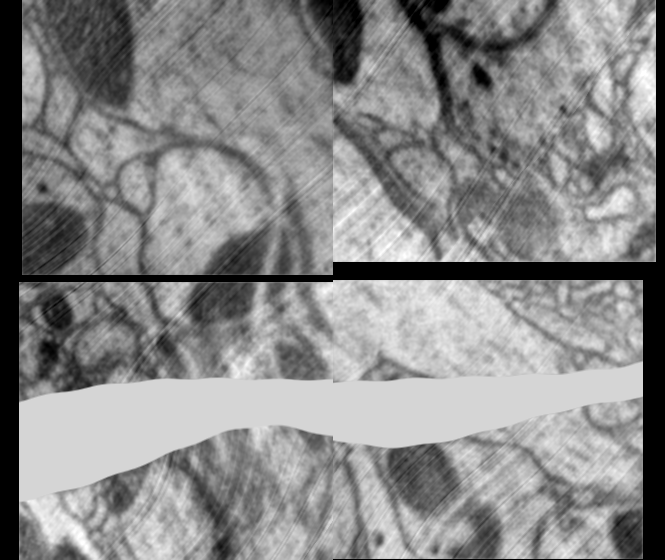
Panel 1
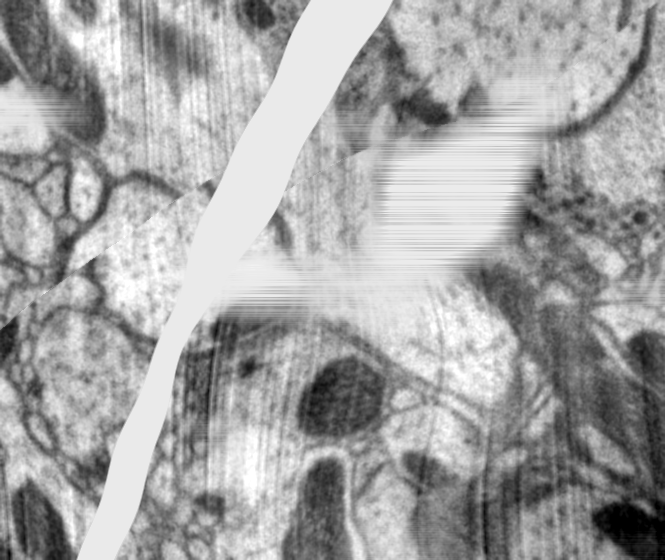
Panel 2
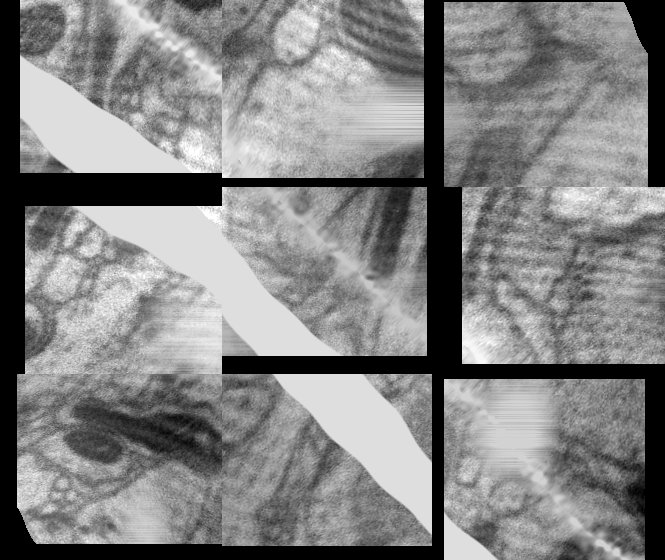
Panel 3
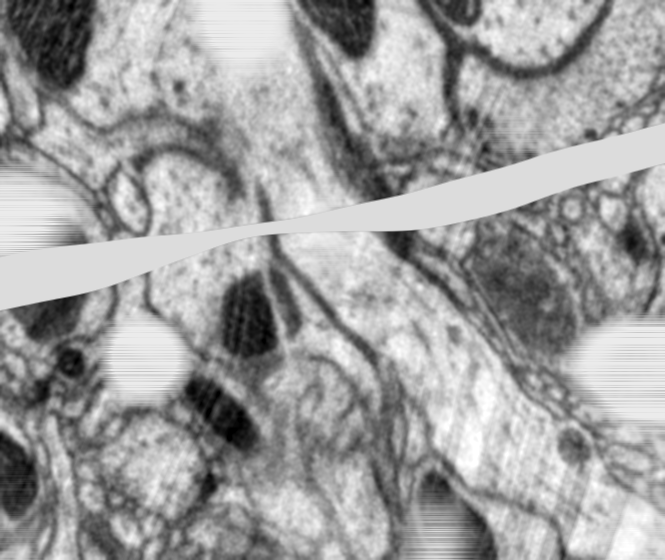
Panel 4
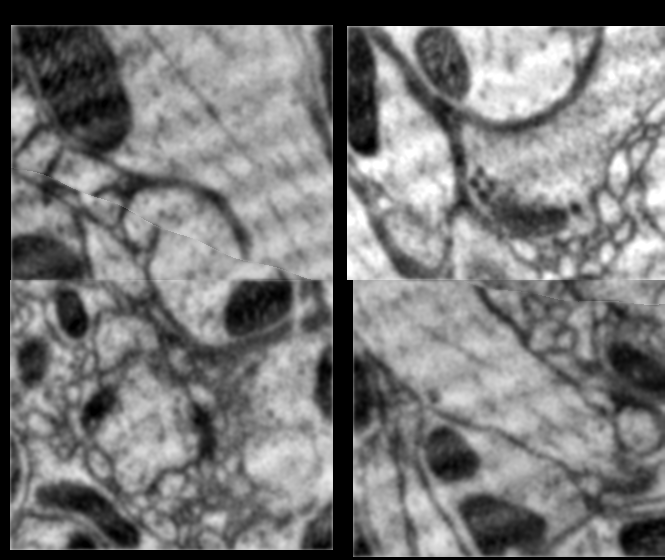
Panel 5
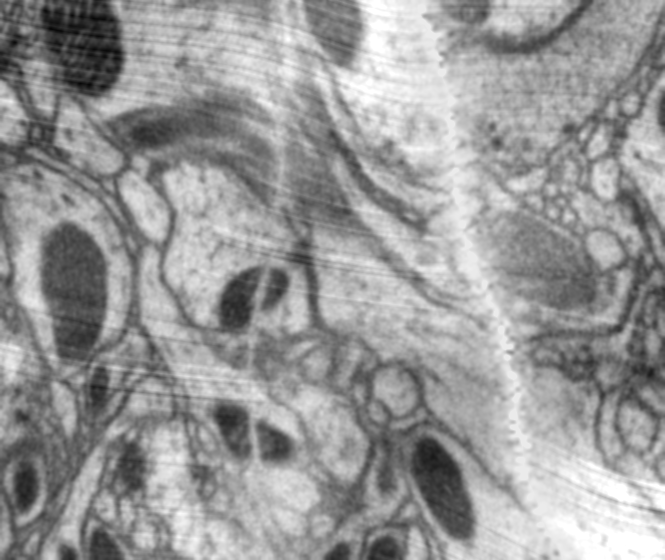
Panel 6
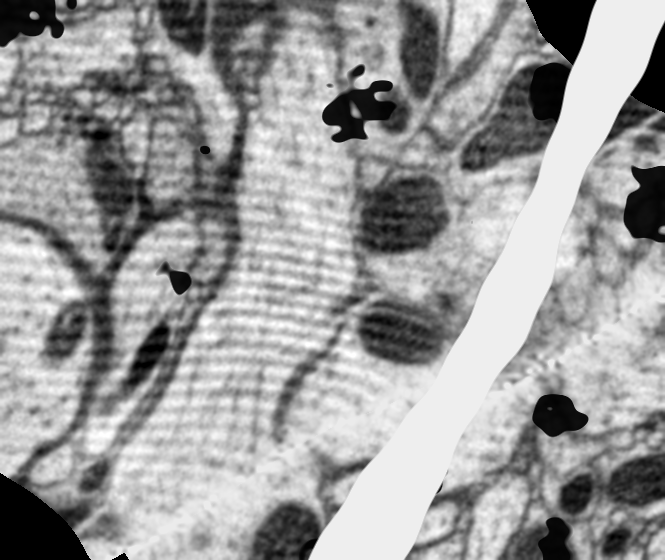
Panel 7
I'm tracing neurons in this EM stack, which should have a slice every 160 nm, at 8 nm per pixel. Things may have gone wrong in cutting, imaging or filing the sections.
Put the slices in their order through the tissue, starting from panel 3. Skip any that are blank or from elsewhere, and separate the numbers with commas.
3, 6, 4, 1, 5, 7, 2

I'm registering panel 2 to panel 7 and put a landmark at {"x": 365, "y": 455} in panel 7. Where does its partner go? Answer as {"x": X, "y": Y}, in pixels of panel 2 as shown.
{"x": 109, "y": 217}

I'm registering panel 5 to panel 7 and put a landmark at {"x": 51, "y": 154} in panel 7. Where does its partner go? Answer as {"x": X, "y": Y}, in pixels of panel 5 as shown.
{"x": 577, "y": 193}

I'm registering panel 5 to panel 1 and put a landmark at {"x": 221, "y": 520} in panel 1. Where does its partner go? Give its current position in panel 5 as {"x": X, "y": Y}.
{"x": 218, "y": 428}

